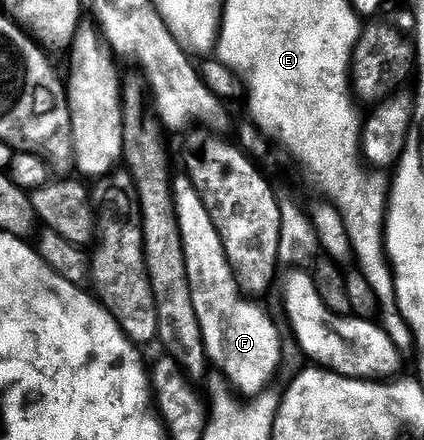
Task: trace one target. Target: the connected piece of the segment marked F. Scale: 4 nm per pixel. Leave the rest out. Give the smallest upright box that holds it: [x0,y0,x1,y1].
[171,176,281,399]

